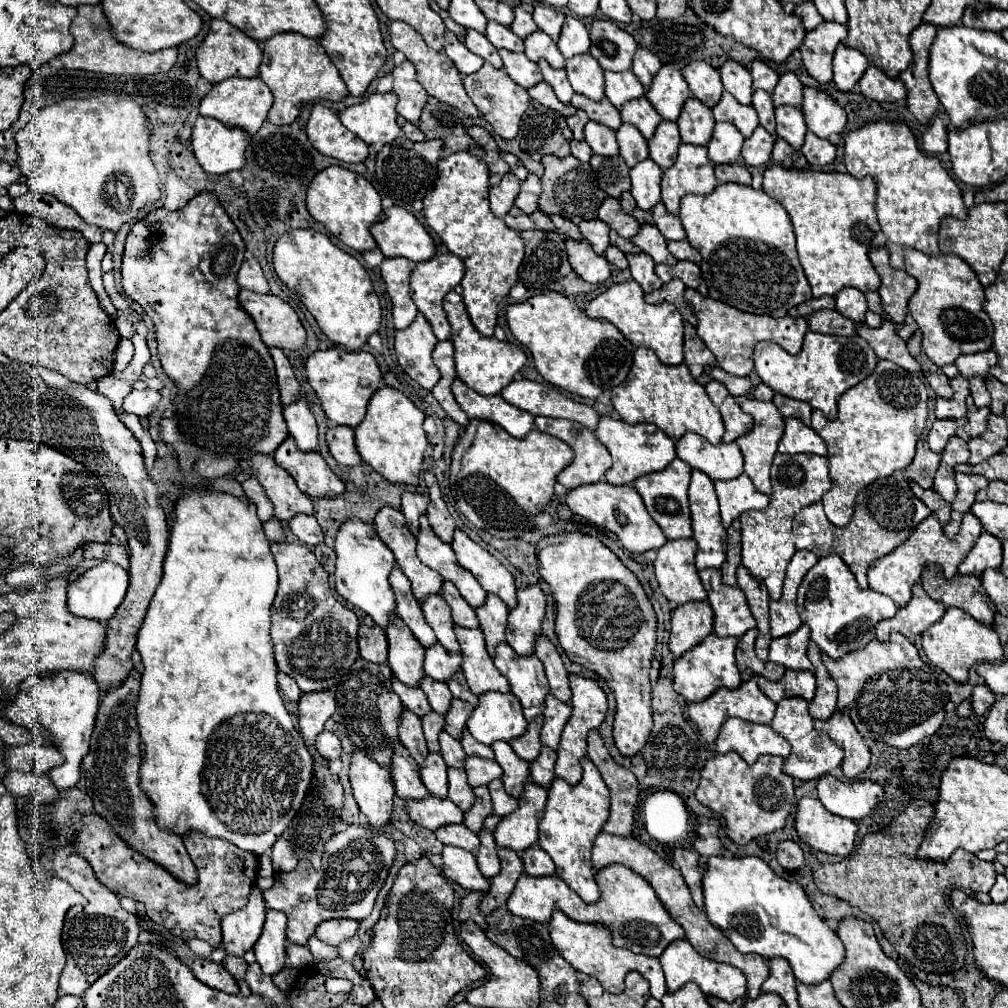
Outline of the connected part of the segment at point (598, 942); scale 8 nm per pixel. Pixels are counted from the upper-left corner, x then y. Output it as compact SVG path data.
M555 911L549 923L549 933L553 939L553 945L559 949L561 955L581 973L595 975L597 981L609 991L609 993L621 993L625 989L625 975L629 971L639 971L651 985L651 997L663 999L667 993L665 987L665 975L661 969L661 963L657 957L647 957L647 955L635 955L629 949L619 949L613 945L613 935L605 925L595 925L595 923L577 923L563 915L561 911Z

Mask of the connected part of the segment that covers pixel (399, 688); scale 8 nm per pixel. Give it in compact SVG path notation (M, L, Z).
M393 677L393 691L401 697L405 709L413 711L417 717L425 717L427 713L431 713L431 705L427 703L427 697L419 687L407 687Z

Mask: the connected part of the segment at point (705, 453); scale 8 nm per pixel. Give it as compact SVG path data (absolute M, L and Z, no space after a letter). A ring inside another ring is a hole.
M685 433L677 443L677 457L693 469L707 473L713 481L735 479L743 473L743 455L737 443L711 445L697 433Z

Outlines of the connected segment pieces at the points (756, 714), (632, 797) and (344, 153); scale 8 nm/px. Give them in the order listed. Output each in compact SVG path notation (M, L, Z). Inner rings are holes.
M751 677L749 681L743 681L739 689L721 687L711 697L707 697L705 701L689 703L689 719L697 725L703 739L707 743L713 743L719 735L719 727L725 723L727 717L739 717L739 719L745 719L745 721L751 721L751 723L771 723L771 719L775 715L775 707L777 705L759 691L757 677Z
M591 731L587 741L589 741L589 759L597 765L601 777L605 779L611 791L611 815L603 825L603 831L609 835L629 837L635 825L635 807L641 797L637 777L629 769L617 765L611 759L597 731Z
M315 105L307 123L307 137L311 145L343 163L363 163L369 155L369 145L345 129L339 115L325 105Z

